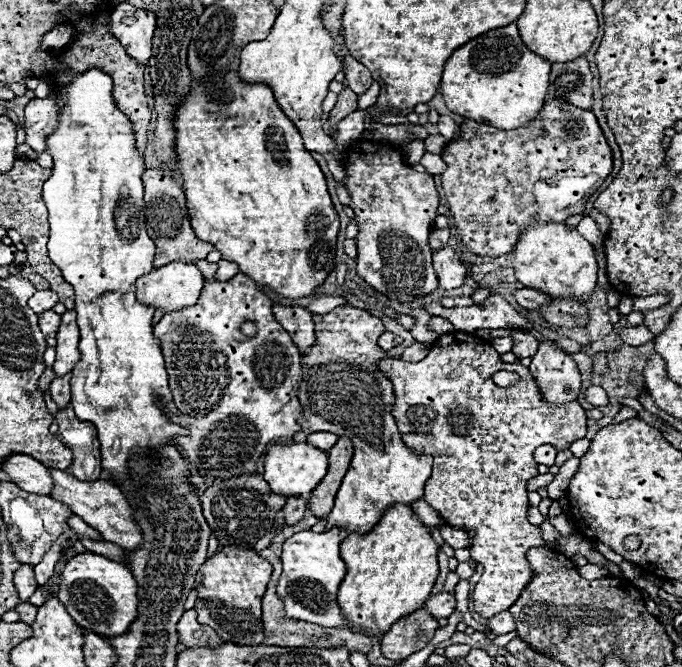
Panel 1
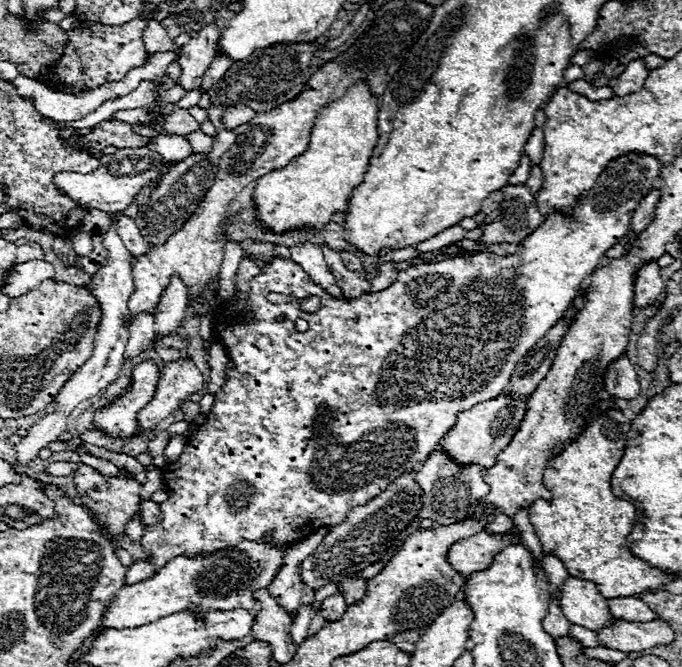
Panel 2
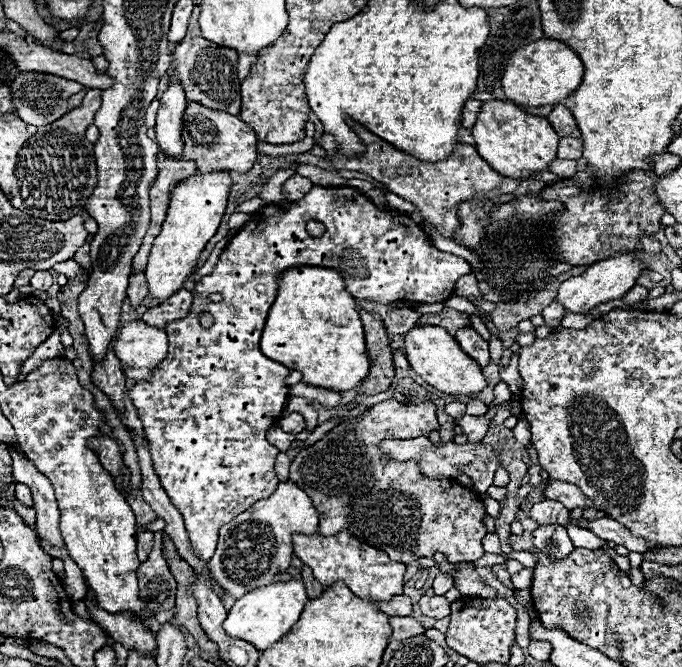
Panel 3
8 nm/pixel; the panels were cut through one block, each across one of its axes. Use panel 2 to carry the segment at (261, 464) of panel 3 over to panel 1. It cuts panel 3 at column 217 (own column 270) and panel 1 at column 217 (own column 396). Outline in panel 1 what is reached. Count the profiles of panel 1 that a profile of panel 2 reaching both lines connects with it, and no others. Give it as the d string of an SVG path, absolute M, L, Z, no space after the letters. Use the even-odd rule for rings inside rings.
M240 272L226 282L210 276L206 278L202 294L194 306L174 310L154 326L154 334L162 344L172 398L180 412L174 422L190 430L190 436L178 438L178 448L190 464L200 470L200 474L224 480L238 474L254 474L256 462L266 454L274 438L292 438L294 432L300 432L300 350L294 346L290 334L286 334L286 330L282 330L282 326L274 320L270 308L270 298L258 290L256 282L246 274ZM248 320L256 324L256 334L252 338L240 332L240 326Z

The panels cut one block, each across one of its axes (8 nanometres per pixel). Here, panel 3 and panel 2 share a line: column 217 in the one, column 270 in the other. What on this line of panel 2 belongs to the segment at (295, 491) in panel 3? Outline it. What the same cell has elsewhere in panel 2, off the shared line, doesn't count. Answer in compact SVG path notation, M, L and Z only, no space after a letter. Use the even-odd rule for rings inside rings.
M240 542L234 550L224 550L222 554L214 554L210 558L186 558L178 556L174 562L168 562L158 574L154 574L150 580L134 584L134 586L122 586L118 590L114 604L104 614L102 626L114 626L114 628L136 628L142 624L150 624L162 616L168 616L172 612L188 610L188 608L202 608L202 610L234 610L254 608L252 590L270 586L274 574L278 572L282 564L282 554L290 546L284 546L280 550L274 550L264 544L254 542Z

